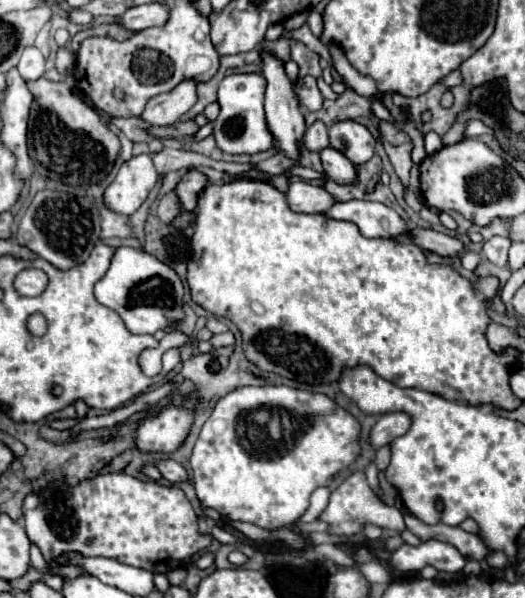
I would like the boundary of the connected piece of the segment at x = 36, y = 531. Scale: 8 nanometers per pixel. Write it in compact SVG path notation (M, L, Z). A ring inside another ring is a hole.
M105 473L93 479L83 479L77 485L51 481L43 489L25 497L23 527L31 543L41 549L51 573L61 577L83 575L75 565L59 567L51 561L67 551L111 557L119 563L141 567L151 573L167 573L181 567L193 553L211 543L211 535L199 533L197 515L185 493L175 485L165 487L125 473Z

